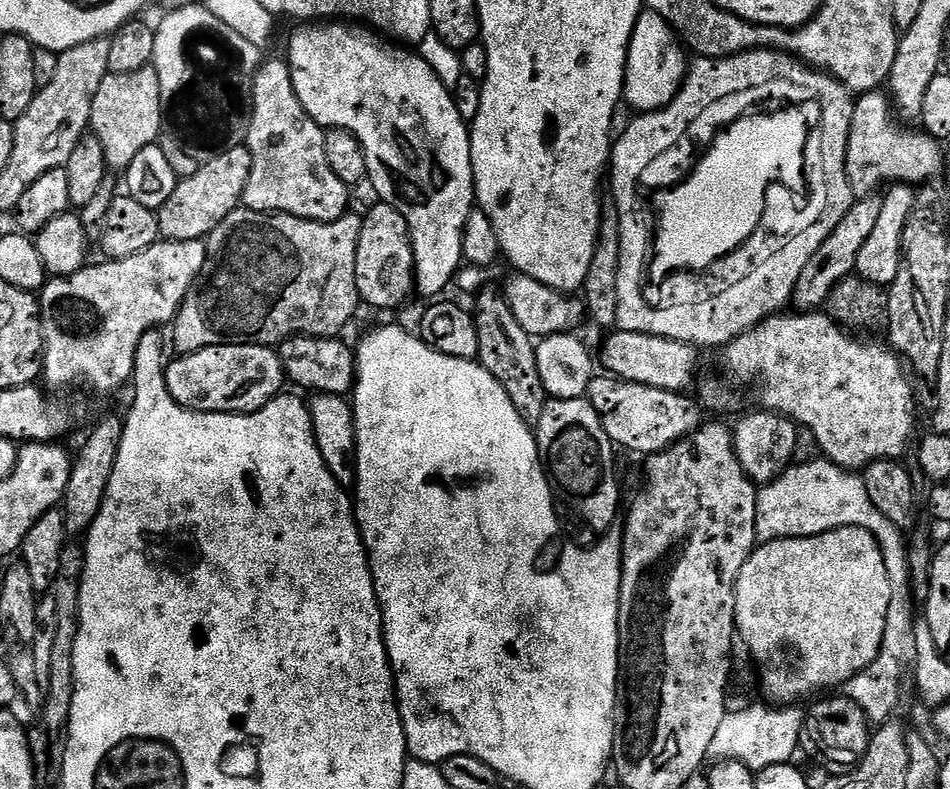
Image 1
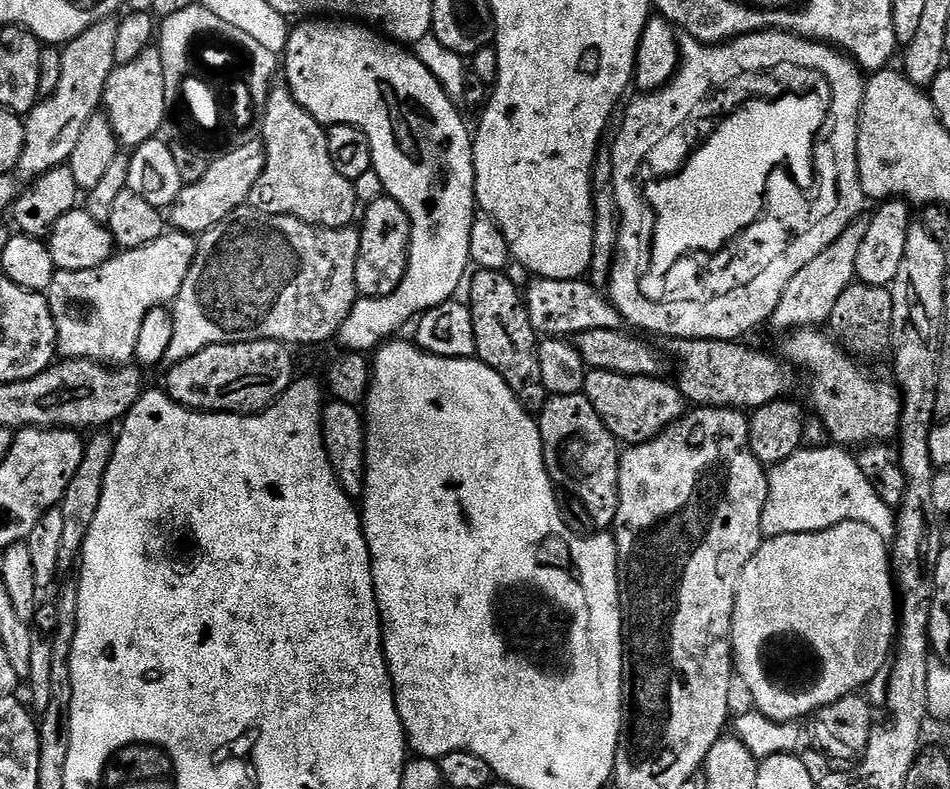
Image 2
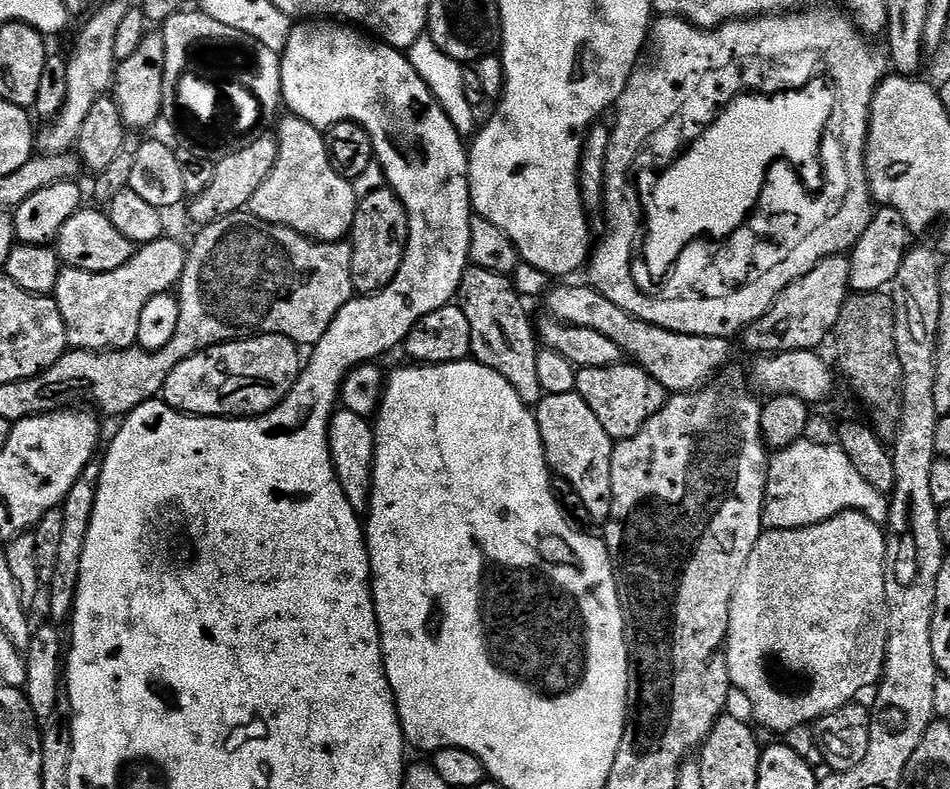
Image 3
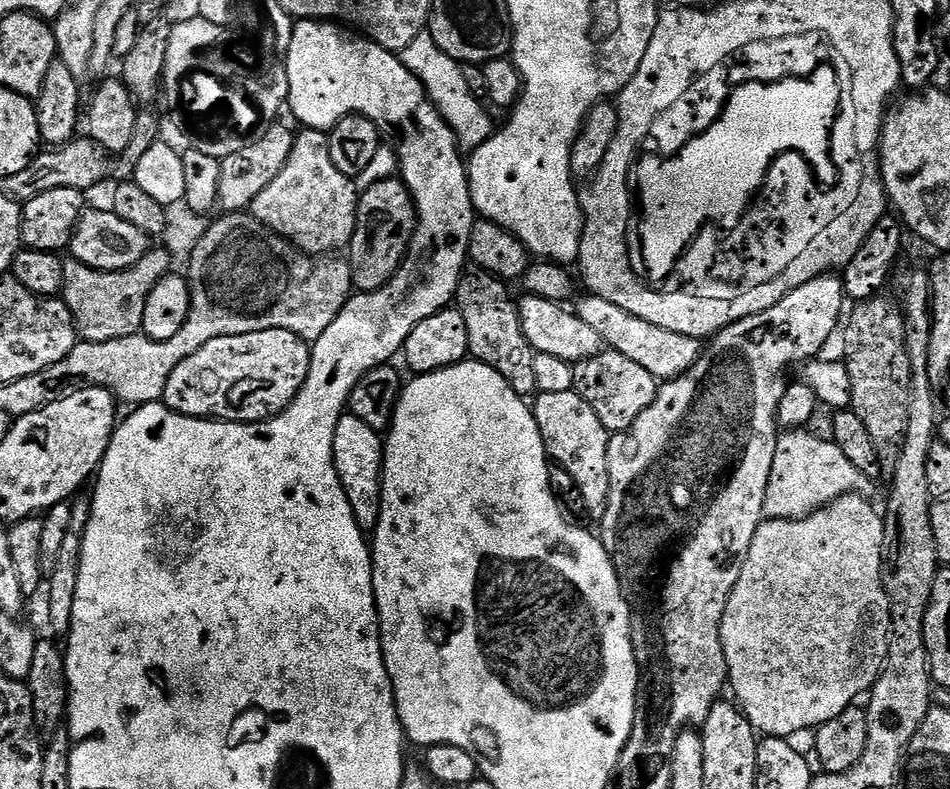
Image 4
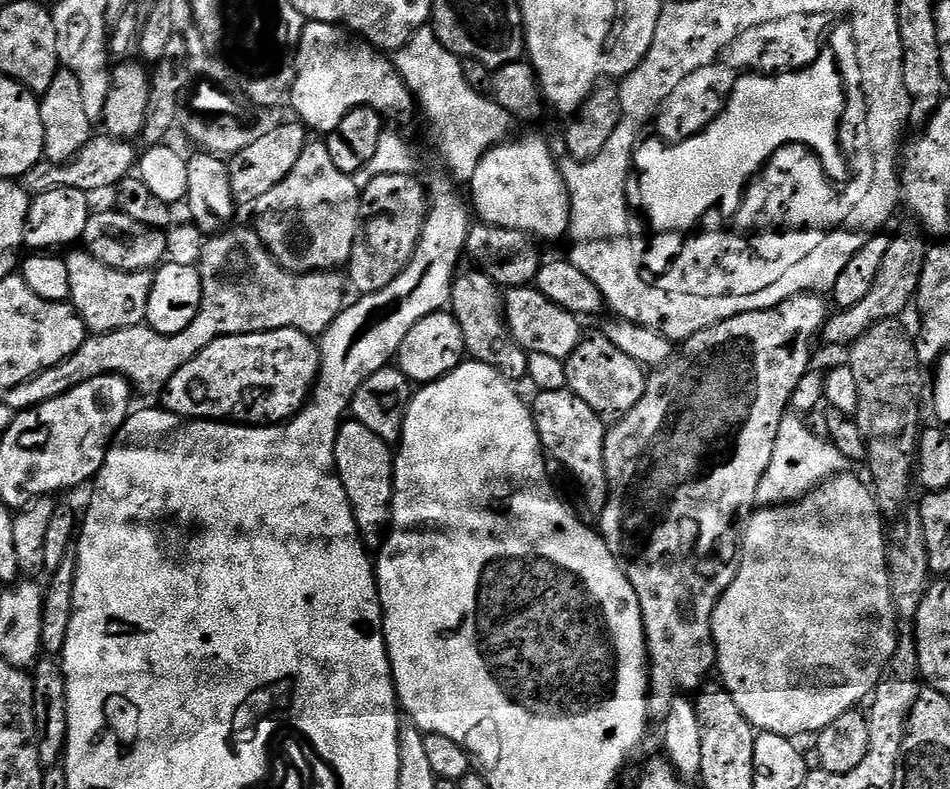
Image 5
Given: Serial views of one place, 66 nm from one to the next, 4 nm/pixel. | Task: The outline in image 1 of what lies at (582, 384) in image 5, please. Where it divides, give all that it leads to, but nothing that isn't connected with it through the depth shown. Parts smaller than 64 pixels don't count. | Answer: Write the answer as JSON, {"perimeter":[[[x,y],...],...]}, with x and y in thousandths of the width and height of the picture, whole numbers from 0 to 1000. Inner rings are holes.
{"perimeter":[[[643,474],[624,475],[617,504],[629,520],[638,550],[642,550],[649,569],[675,573],[678,580],[689,578],[708,568],[714,559],[733,546],[739,536],[739,517],[724,499],[693,494],[688,489],[676,489],[672,484],[649,482]]]}

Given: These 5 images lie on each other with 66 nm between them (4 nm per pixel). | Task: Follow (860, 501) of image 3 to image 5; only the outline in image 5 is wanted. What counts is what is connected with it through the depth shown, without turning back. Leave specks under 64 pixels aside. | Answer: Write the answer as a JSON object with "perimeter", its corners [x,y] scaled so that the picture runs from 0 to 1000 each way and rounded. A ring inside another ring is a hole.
{"perimeter":[[[827,525],[823,530],[823,540],[819,540],[819,555],[815,555],[815,575],[811,575],[811,591],[806,591],[802,611],[798,611],[797,640],[800,644],[813,644],[817,639],[837,635],[875,603],[892,599],[894,593],[895,586],[886,575],[882,575],[875,558],[849,545],[845,526]]]}

